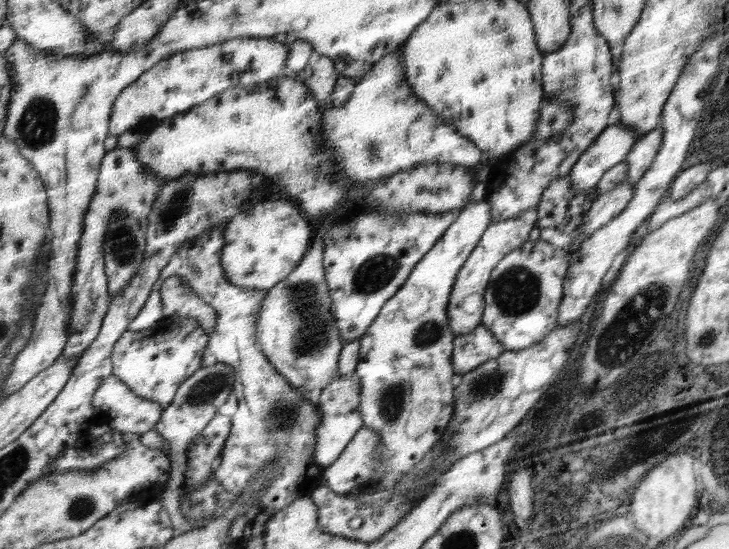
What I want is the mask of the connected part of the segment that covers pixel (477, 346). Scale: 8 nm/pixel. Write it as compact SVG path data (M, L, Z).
M483 324L472 333L458 335L454 340L454 367L452 385L459 387L464 373L478 369L505 351L504 345L496 340L495 334Z

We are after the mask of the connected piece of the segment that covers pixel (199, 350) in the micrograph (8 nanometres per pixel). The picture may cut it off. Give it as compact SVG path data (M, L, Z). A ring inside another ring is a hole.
M161 317L144 330L127 330L115 342L111 354L113 375L127 384L136 396L159 402L162 408L166 408L172 402L178 387L202 367L208 341L209 335L198 326L195 318Z

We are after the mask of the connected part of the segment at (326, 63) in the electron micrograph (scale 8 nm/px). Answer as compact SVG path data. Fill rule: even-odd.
M311 53L307 68L301 73L301 80L316 99L328 98L335 91L335 83L339 81L339 71L335 69L335 61L327 55Z

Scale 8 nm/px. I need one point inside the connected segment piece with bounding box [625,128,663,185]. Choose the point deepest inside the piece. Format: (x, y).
(641, 157)

